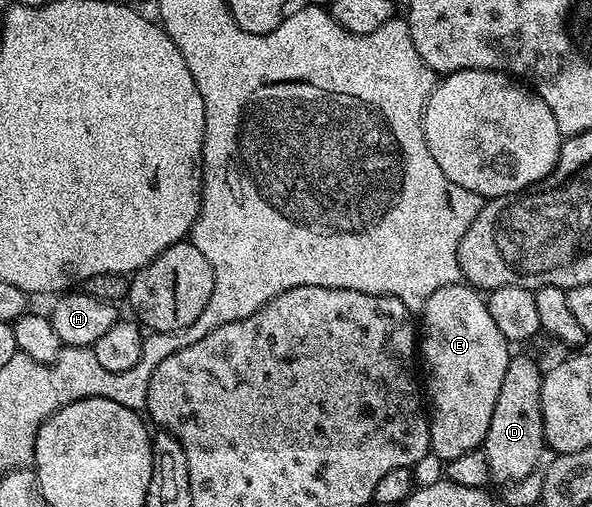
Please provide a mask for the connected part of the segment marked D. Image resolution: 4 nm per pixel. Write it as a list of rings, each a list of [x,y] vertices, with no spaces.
[[[511,356],[508,371],[504,371],[504,383],[500,383],[500,399],[496,399],[492,423],[488,423],[488,435],[484,442],[488,471],[495,486],[507,487],[531,475],[537,459],[547,448],[542,422],[544,373],[539,362],[534,361],[528,357]]]

